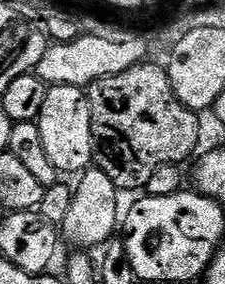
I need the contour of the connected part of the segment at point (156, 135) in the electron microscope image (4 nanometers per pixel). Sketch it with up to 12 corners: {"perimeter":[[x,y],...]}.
{"perimeter":[[144,60],[86,91],[120,191],[199,146],[200,115]]}

